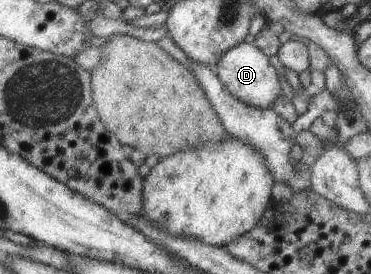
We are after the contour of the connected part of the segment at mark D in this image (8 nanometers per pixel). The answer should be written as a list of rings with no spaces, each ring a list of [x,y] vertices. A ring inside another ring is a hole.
[[[242,41],[228,49],[226,53],[222,53],[214,71],[218,80],[230,95],[234,95],[238,101],[242,101],[242,103],[251,107],[271,109],[276,99],[282,96],[278,75],[274,67],[270,65],[269,58],[252,43]]]

